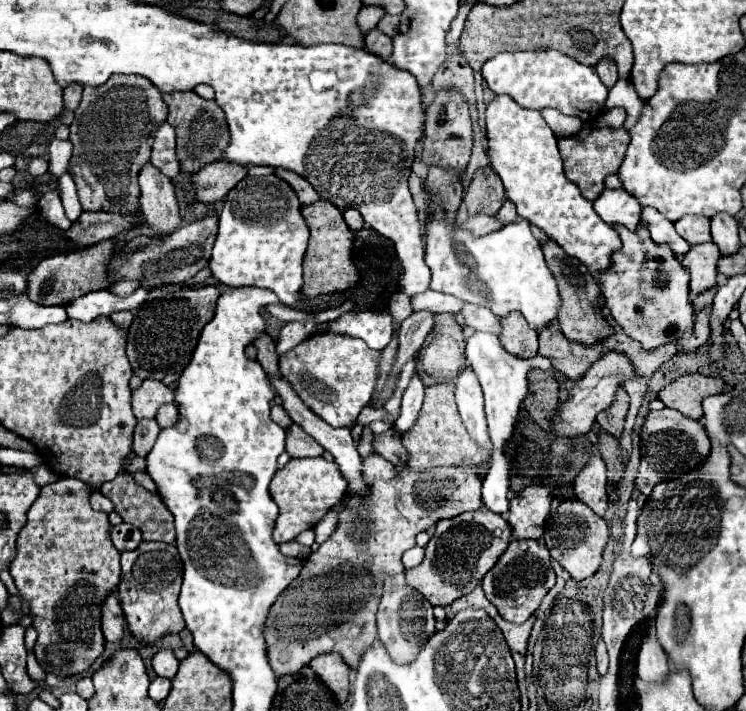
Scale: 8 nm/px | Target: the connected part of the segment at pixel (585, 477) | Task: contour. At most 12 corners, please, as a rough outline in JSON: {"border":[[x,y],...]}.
{"border":[[593,454],[573,482],[595,514],[607,508],[605,462]]}

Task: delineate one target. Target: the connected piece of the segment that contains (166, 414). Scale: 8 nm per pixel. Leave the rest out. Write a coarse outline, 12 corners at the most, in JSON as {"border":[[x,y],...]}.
{"border":[[175,404],[161,406],[157,424],[161,428],[173,426],[179,420]]}

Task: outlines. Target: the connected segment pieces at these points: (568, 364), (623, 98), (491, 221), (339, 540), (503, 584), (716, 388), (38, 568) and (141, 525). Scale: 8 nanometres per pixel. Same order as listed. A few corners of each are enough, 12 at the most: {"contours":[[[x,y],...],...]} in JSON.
{"contours":[[[557,324],[539,330],[539,354],[567,378],[579,378],[603,354],[575,344]],[[619,78],[609,90],[607,110],[627,110],[629,130],[641,112],[641,98],[629,80]],[[469,216],[465,224],[477,236],[501,228],[495,216]],[[371,454],[365,502],[271,606],[277,676],[377,640],[383,576],[481,478]],[[511,540],[481,586],[525,622],[555,584],[547,546]],[[683,374],[659,400],[687,418],[703,416],[701,400],[723,390],[723,380]],[[77,478],[41,488],[9,566],[47,674],[103,654],[121,578]],[[131,472],[99,486],[143,540],[175,542],[173,514]]]}

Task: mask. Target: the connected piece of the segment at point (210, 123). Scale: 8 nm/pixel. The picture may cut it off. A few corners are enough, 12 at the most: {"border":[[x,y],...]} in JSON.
{"border":[[169,92],[167,122],[189,174],[225,148],[225,114],[195,92]]}

